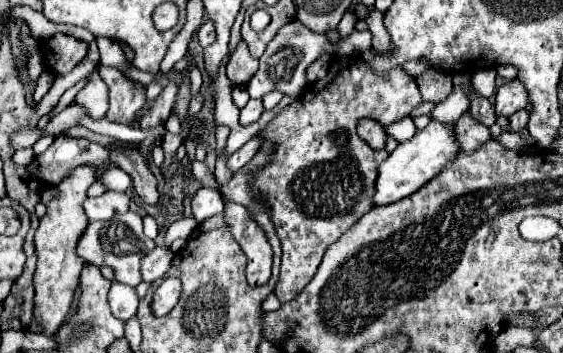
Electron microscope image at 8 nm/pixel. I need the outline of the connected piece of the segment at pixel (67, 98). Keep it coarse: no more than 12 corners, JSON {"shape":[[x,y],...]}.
{"shape":[[87,77],[65,91],[57,105],[48,113],[50,118],[73,103],[86,85]]}

